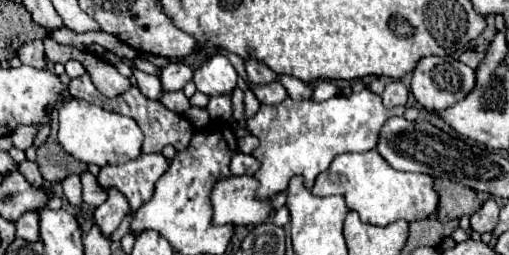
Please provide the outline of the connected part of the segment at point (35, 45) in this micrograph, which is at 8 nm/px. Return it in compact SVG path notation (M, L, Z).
M35 40L24 45L17 53L24 65L30 65L34 69L48 69L44 54L44 45L41 40Z

